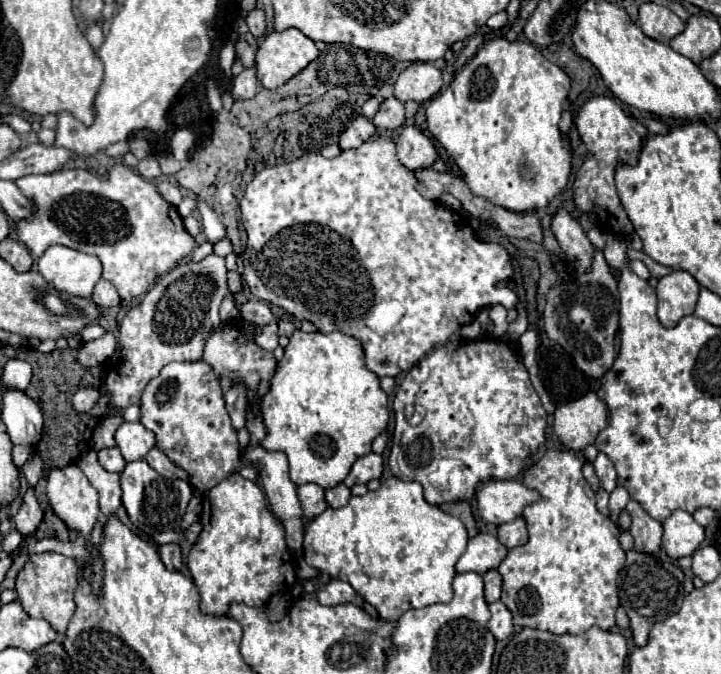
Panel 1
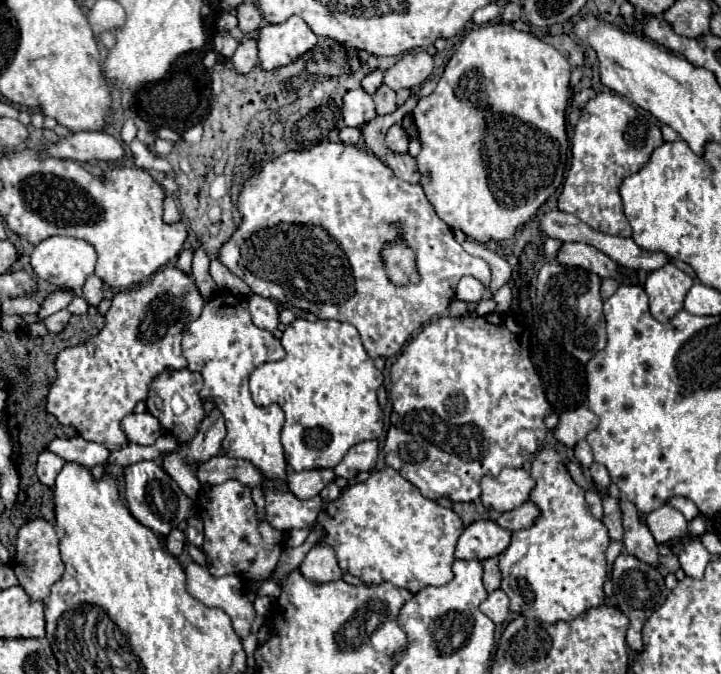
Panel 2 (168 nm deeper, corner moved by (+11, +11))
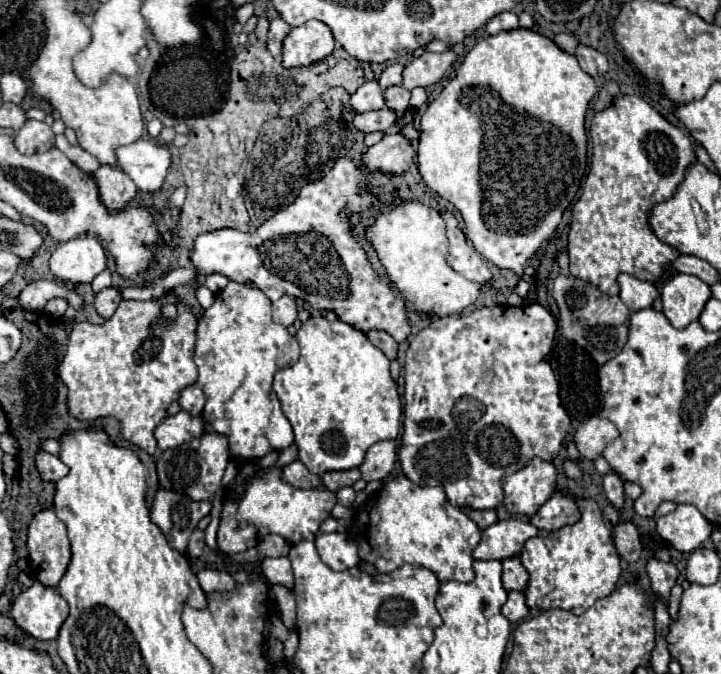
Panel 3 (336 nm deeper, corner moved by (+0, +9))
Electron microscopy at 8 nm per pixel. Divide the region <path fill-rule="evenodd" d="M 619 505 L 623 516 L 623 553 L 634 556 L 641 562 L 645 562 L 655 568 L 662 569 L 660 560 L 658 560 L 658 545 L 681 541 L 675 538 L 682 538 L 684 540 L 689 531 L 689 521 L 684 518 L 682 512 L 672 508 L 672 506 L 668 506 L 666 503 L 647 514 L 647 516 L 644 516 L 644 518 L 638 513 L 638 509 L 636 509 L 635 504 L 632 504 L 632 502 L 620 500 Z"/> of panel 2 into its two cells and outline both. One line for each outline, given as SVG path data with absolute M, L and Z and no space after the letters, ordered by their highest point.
M619 501L623 516L623 553L638 558L641 562L662 569L658 545L650 533L643 516L632 502Z
M664 504L653 512L644 516L643 520L650 529L657 545L662 543L670 544L671 542L681 541L675 538L686 538L688 533L688 522L682 512Z

